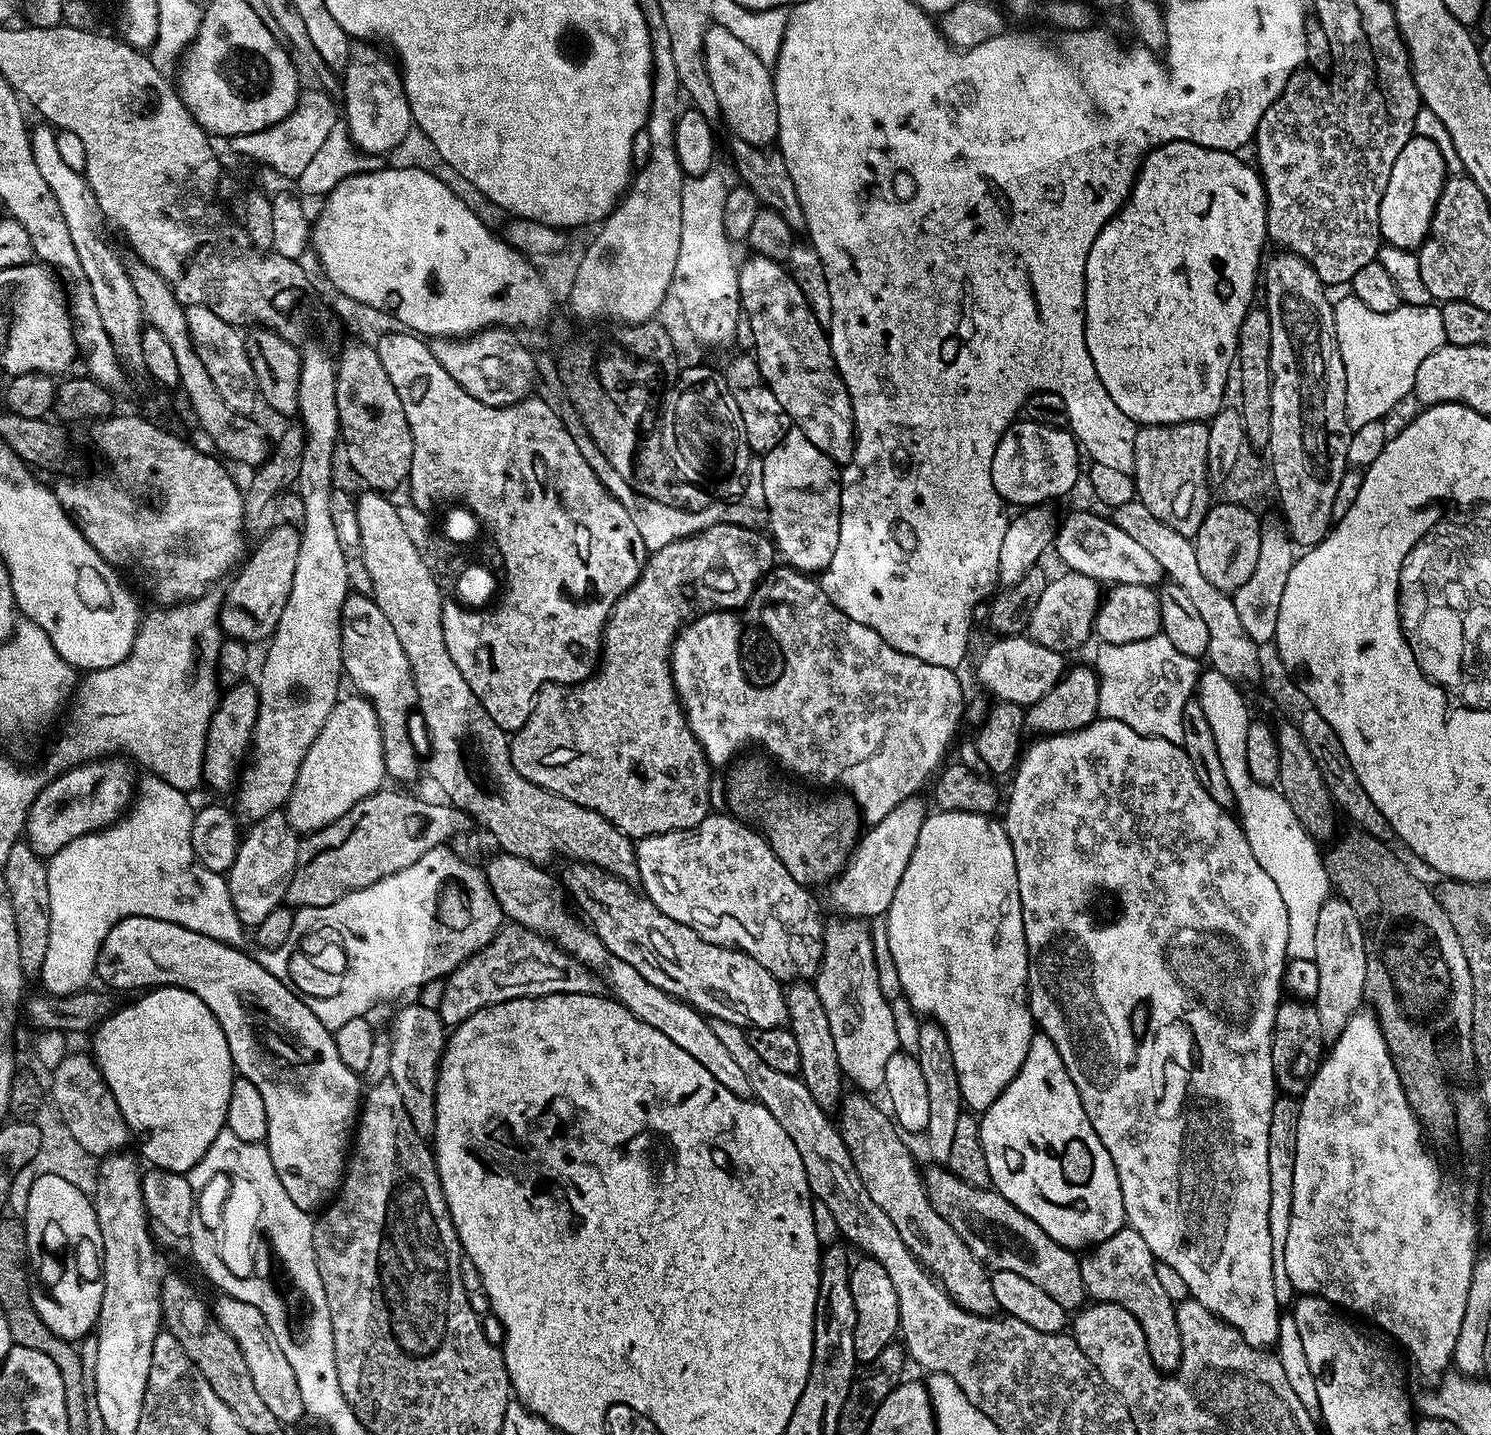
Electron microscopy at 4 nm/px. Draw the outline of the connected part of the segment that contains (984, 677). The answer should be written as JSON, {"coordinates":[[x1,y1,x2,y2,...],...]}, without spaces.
{"coordinates":[[1001,635,996,641,985,650,980,656,980,661,976,664,976,676,980,679,980,684,988,692,993,692,997,701,1006,704,1018,704,1021,706,1031,706,1045,696,1057,683,1066,671,1065,657,1054,650,1036,644,1027,635]]}

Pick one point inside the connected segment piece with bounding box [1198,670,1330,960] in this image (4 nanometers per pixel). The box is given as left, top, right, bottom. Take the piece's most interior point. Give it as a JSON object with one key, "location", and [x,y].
{"location":[1287,852]}

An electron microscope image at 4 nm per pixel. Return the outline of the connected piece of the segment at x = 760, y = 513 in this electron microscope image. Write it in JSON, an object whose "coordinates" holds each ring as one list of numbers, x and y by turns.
{"coordinates":[[614,466,608,468,596,468,594,474,602,482,602,486,614,499,626,508,626,514,634,518,634,526,638,526,638,534,642,534,642,542,649,553,656,553,664,546,670,546,672,542,678,542,714,526,715,524,740,524,743,528,756,528,765,519,766,494,762,490,762,484,758,480,752,480,744,485,742,495,729,499,727,502,712,502,706,510,691,512,690,510,674,510,674,506,662,506,662,502,654,502,642,494,638,494,614,470]]}

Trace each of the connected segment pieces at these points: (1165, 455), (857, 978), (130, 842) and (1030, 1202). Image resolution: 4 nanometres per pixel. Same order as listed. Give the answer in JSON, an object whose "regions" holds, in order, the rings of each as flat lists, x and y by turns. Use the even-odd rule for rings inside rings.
{"regions":[[[1191,420,1181,424,1150,424,1141,427,1134,438,1134,479,1136,479,1135,495,1144,503,1146,510,1158,518,1158,522,1166,522,1170,530,1178,530,1178,534,1195,537,1199,527,1208,514,1208,468,1210,462,1206,458,1206,449,1210,443,1208,424]],[[851,918,843,919,842,922,843,924,840,925,836,931,832,932,832,930,830,930,825,933,824,956,820,971,816,976,816,989,822,1002,822,1006,824,1006,824,1011,826,1011,826,1015,828,1017,831,1032,828,1038,830,1043,833,1044,833,1046,831,1046,832,1052,838,1056,838,1062,840,1062,843,1075,849,1081,850,1079,854,1080,855,1084,853,1085,857,1089,860,1089,865,1093,872,1094,875,1093,874,1090,877,1090,878,1092,883,1089,886,1076,886,1064,888,1064,890,1058,892,1058,894,1053,899,1051,900,1048,900,1044,898,1042,895,1009,881,992,880,983,877,978,876,959,873,956,872,935,868,931,867,925,863,921]],[[151,774,145,776,144,797,141,798,140,809,136,813,133,811,111,828,74,838,74,842,62,846,62,850,51,857,50,934,44,965,38,973,38,979,44,983,43,991,49,997,72,996,76,992,85,991,91,985,88,983,96,976,96,962,101,944,105,941,106,934,122,918,162,918,162,922,186,926,186,930,206,934,206,938,214,938,223,944,240,946,245,943,243,940,246,928,241,924,232,905,227,879,221,873,206,870,206,866,196,858,192,845,194,807,188,801,191,799,165,780]],[[1037,1031,1033,1035,1030,1050,1026,1050,1026,1062,1022,1062,1016,1077,983,1112,979,1122,981,1146,989,1167,991,1187,1026,1218,1034,1221,1051,1240,1063,1248,1087,1249,1101,1244,1110,1238,1110,1234,1125,1227,1118,1170,1106,1146,1102,1146,1102,1138,1094,1134,1094,1126,1090,1126,1090,1118,1086,1118,1082,1098,1062,1062,1062,1054,1058,1054,1054,1042,1050,1042,1046,1033]]]}

